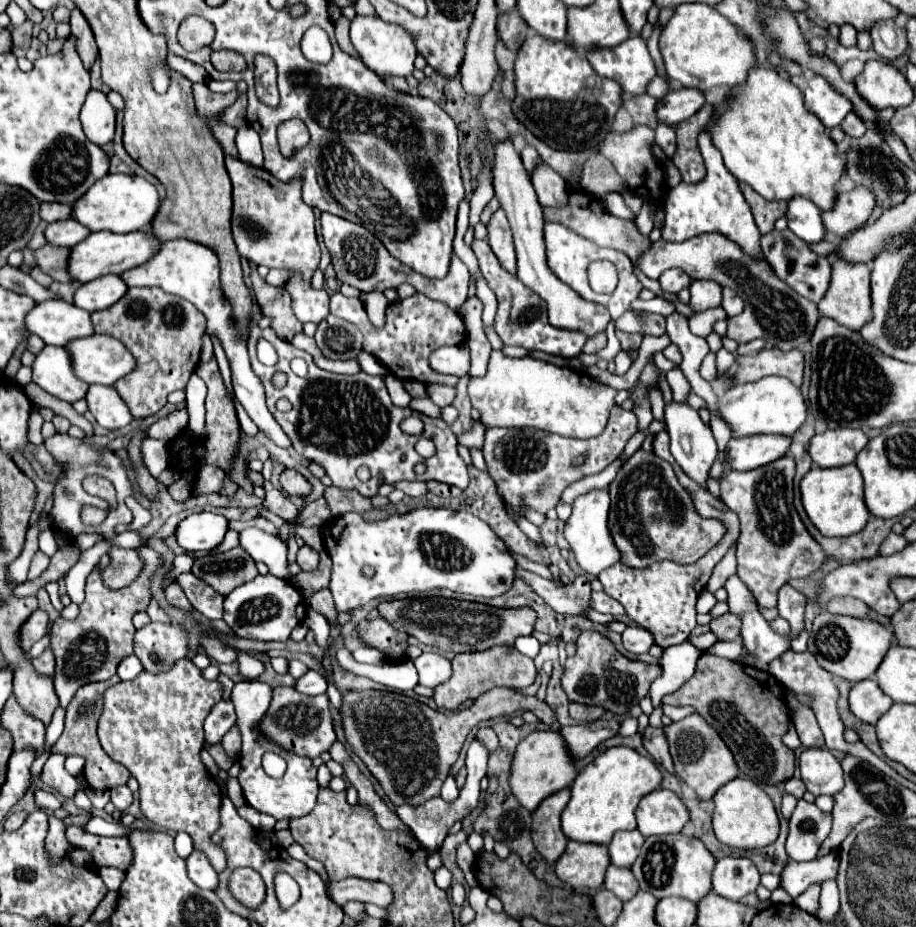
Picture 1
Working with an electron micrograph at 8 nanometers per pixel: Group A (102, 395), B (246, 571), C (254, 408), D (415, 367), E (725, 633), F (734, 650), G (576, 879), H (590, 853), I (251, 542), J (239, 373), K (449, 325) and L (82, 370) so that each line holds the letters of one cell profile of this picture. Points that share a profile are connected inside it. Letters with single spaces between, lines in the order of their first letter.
A
B
C J
D K
E
F
G H
I
L

